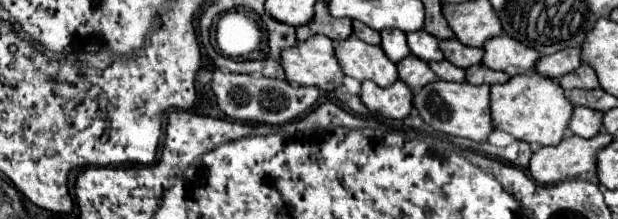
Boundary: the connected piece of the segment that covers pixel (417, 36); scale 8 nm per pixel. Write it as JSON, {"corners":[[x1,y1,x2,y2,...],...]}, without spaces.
{"corners":[[418,30,418,32,408,32,406,34,406,42,408,42,408,48,410,48,410,54,420,58,420,60,426,60,426,62,432,62,432,60,444,60,440,48,438,48,438,40,428,36,424,30]]}

